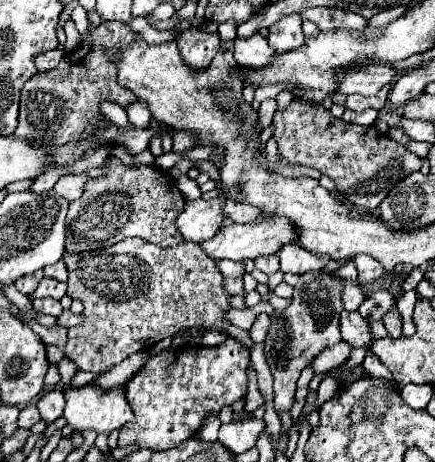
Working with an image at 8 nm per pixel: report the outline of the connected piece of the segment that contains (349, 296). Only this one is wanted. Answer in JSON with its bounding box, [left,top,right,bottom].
[343,280,365,312]

